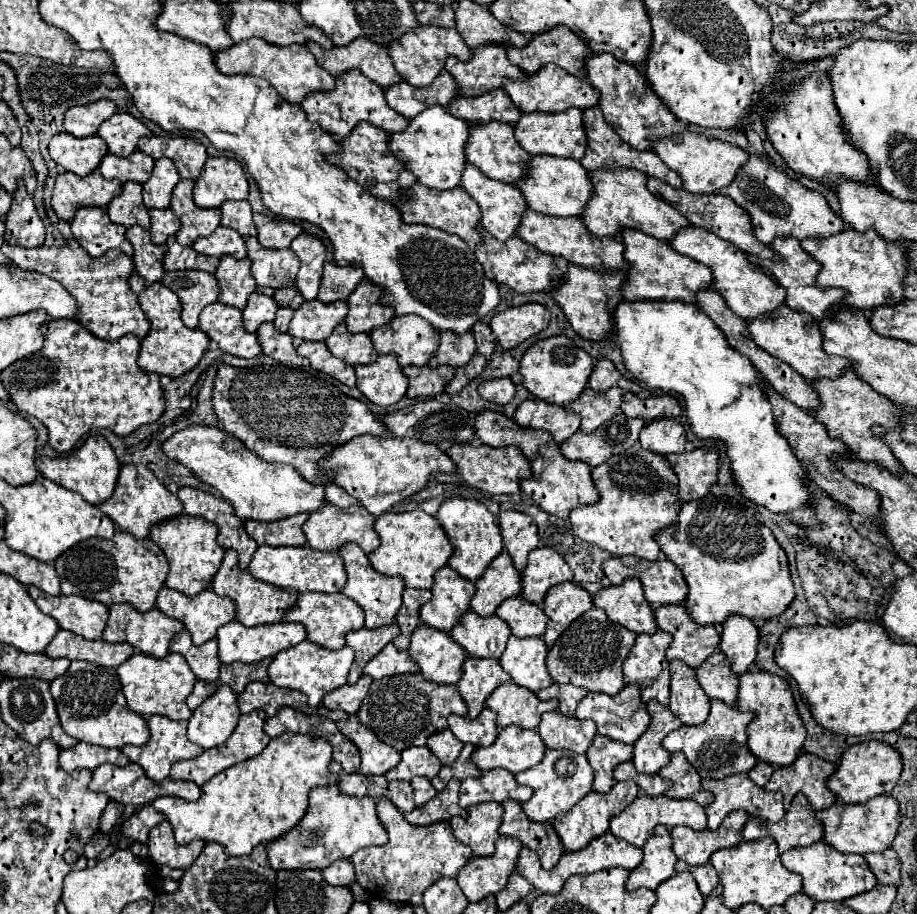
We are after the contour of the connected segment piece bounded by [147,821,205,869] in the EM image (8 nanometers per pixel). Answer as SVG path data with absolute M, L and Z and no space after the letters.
M163 821L151 829L147 847L149 847L151 859L155 863L167 865L173 869L187 869L197 859L197 855L205 847L205 843L201 839L197 839L195 843L189 843L189 845L177 845L171 825L167 821Z

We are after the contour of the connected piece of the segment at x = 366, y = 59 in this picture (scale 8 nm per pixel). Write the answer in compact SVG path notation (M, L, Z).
M355 39L347 47L333 47L331 51L325 51L317 43L307 43L307 49L315 55L319 67L333 77L339 77L351 69L359 69L365 77L385 89L401 81L401 75L395 71L387 49L367 39Z

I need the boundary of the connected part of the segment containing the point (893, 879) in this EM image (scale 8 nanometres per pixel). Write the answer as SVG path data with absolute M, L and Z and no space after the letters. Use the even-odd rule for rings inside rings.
M891 847L887 851L867 853L865 861L879 883L899 883L899 857Z

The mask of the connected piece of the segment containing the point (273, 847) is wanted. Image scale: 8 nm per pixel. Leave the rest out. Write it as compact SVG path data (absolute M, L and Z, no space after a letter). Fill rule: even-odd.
M337 785L315 787L309 793L309 807L303 819L281 837L267 843L269 865L279 869L325 869L335 859L349 859L355 851L385 845L387 831L375 813L375 799L371 797L349 797L339 791Z

